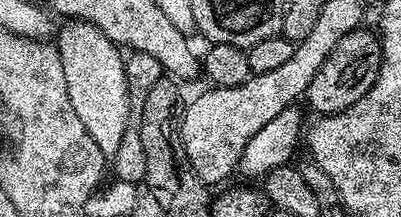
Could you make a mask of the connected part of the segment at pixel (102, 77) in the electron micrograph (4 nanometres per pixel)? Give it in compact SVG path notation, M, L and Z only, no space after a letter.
M68 20L59 27L58 37L54 42L60 52L62 72L66 72L66 92L70 92L70 104L78 112L78 120L98 148L106 156L118 152L118 143L126 133L126 124L130 116L130 100L126 88L124 71L125 55L121 47L111 42L94 24L79 20Z

